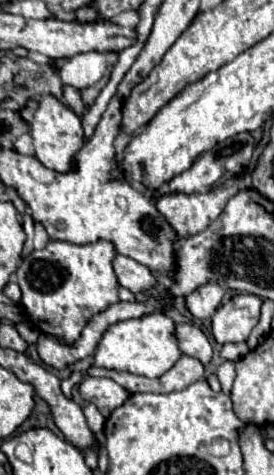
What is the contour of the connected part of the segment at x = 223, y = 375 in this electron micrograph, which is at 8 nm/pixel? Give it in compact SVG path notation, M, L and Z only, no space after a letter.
M233 361L221 363L221 367L219 367L219 371L217 371L217 377L219 377L219 383L221 383L223 393L229 395L229 393L231 393L233 379L235 379L235 367L233 367Z

